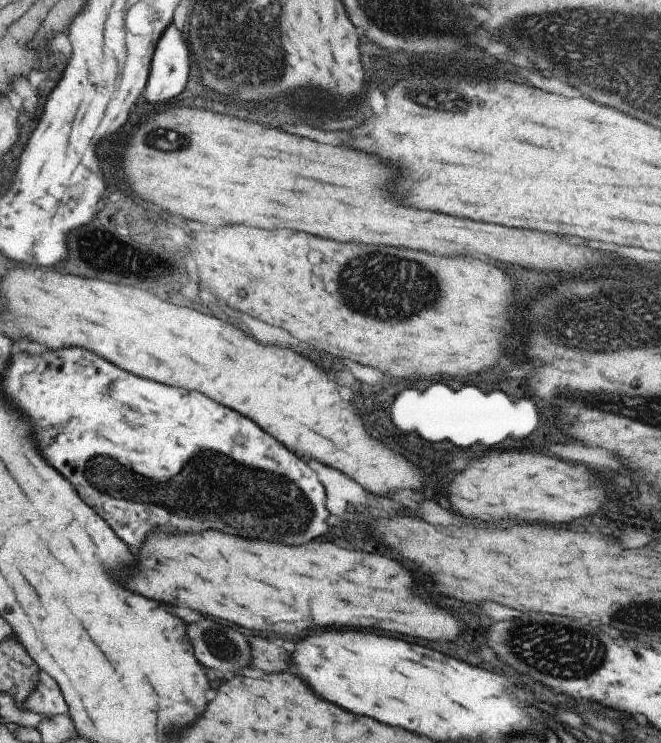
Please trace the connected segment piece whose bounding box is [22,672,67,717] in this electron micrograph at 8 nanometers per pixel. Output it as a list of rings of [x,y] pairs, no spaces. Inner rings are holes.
[[[39,672],[39,684],[33,682],[31,694],[25,698],[22,707],[32,714],[41,714],[47,717],[67,712],[67,706],[61,698],[59,688],[43,672]]]

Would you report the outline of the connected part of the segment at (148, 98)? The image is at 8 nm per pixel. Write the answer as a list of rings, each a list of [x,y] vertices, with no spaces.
[[[169,24],[167,32],[163,32],[153,52],[149,78],[143,94],[143,100],[147,104],[165,104],[185,88],[189,70],[187,54],[189,52],[181,40],[181,32],[173,24]]]

